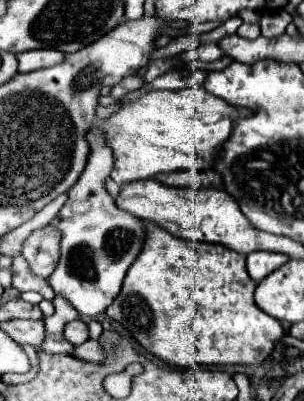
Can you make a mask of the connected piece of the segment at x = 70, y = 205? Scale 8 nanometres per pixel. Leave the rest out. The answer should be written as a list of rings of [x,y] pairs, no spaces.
[[[96,130],[88,132],[88,142],[88,164],[80,180],[70,188],[68,202],[52,220],[52,224],[62,232],[62,248],[58,266],[48,276],[48,284],[56,296],[68,300],[82,316],[98,316],[106,312],[120,294],[122,280],[144,246],[146,222],[118,210],[112,196],[100,196],[100,190],[106,190],[104,180],[112,170],[112,150],[100,142]]]

